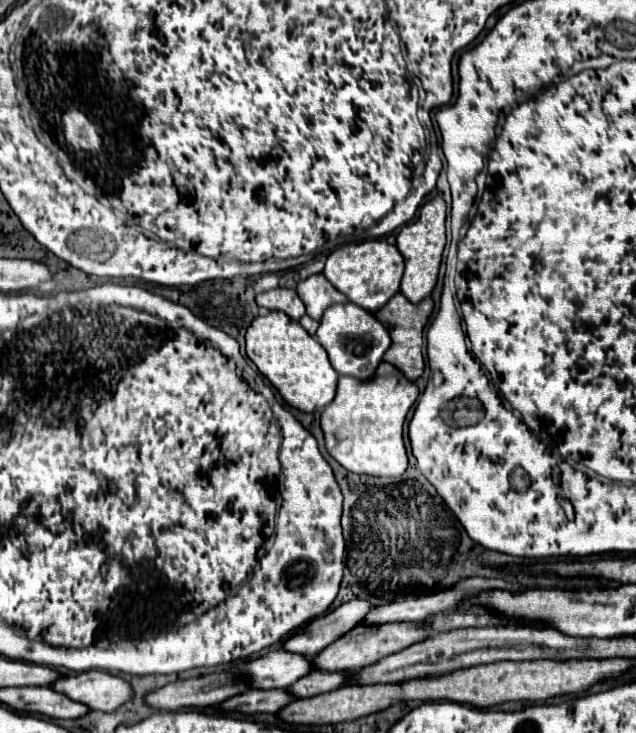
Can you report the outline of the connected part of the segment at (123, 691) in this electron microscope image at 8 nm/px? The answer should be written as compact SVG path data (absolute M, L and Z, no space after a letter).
M101 670L65 676L57 686L51 686L51 690L101 712L113 712L133 696L133 690L125 680Z

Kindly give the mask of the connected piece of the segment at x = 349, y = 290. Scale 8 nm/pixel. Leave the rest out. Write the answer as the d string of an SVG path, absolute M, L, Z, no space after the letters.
M385 240L355 242L355 244L347 244L333 250L327 256L323 274L339 292L343 292L349 298L349 302L369 312L377 312L399 290L401 276L403 276L403 256L397 250L397 246Z

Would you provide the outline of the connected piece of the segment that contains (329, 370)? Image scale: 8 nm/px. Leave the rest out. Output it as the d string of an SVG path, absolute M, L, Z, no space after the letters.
M269 312L253 318L247 328L247 356L255 362L259 372L279 390L283 400L303 412L323 410L335 398L337 372L329 364L323 346L297 322L283 312Z

